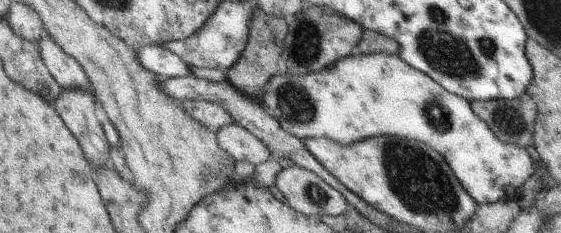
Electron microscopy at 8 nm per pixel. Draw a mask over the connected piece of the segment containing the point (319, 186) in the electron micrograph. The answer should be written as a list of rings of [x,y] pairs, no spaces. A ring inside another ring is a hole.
[[[293,165],[282,169],[276,183],[288,204],[303,214],[343,214],[345,196],[316,173]]]

